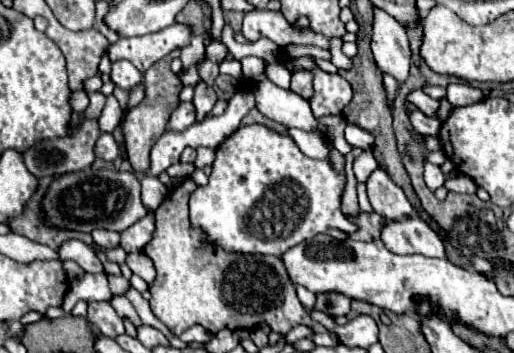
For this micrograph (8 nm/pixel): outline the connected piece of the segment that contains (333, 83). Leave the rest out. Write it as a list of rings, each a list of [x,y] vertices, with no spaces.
[[[310,56],[304,58],[284,58],[286,68],[292,70],[312,70],[314,72],[314,96],[308,100],[310,108],[314,112],[316,118],[320,116],[328,116],[328,114],[342,114],[344,106],[350,102],[352,98],[352,88],[348,84],[348,80],[344,80],[340,74],[328,74],[322,72],[312,60]]]

